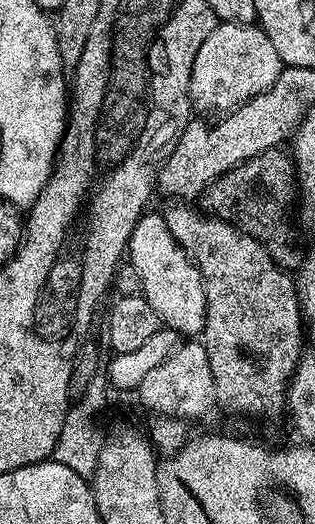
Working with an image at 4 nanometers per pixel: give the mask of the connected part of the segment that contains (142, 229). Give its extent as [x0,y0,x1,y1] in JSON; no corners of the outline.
[127,213,207,337]

